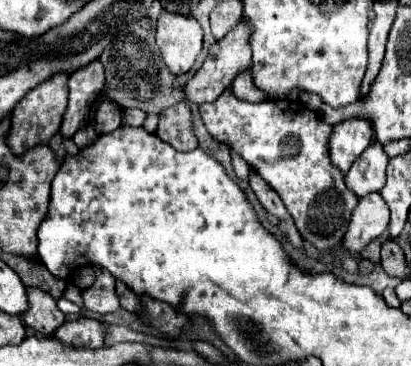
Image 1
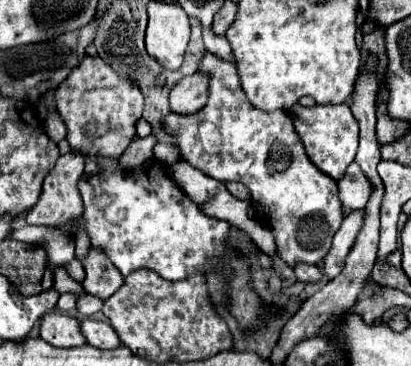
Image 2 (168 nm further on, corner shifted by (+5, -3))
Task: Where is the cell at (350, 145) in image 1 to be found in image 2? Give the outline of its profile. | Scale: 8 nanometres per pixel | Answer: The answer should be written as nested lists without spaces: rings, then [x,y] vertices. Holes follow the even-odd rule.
[[[293,105],[291,115],[295,117],[295,129],[301,135],[305,151],[309,159],[329,177],[335,181],[343,177],[347,165],[355,159],[357,143],[359,143],[359,125],[351,113],[351,109],[343,105],[315,105],[315,107],[301,107]]]

